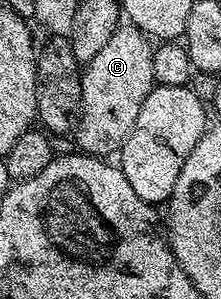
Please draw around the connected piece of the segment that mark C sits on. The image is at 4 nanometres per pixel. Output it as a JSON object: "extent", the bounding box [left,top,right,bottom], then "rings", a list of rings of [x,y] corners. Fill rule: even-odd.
{"extent":[75,24,155,159],"rings":[[[132,24],[118,25],[117,31],[103,44],[103,49],[91,61],[84,63],[81,72],[81,113],[75,127],[76,149],[104,159],[113,156],[127,140],[143,100],[155,85],[151,72],[154,43],[148,34]],[[113,154],[113,155],[109,155]]]}

